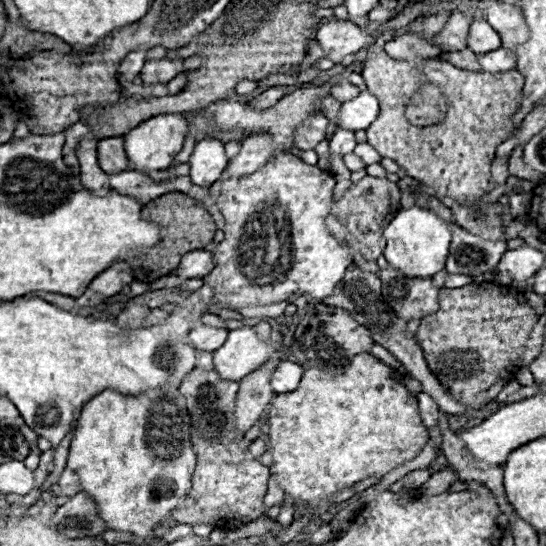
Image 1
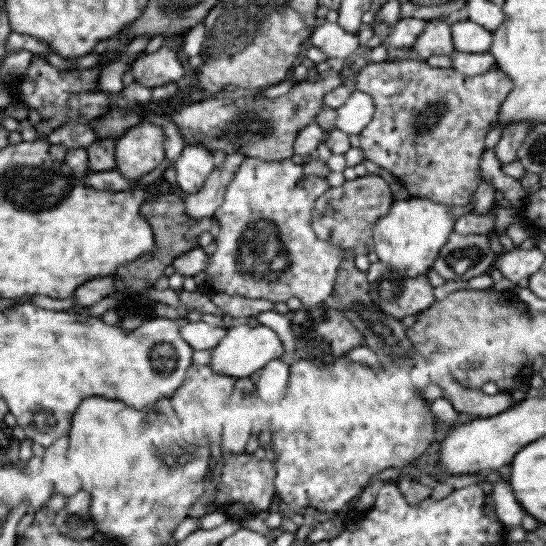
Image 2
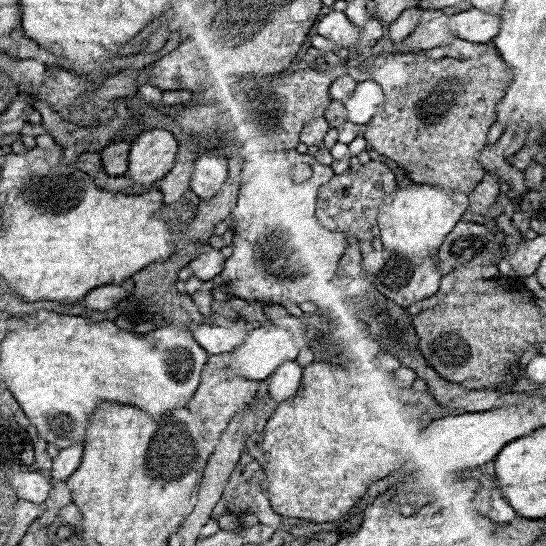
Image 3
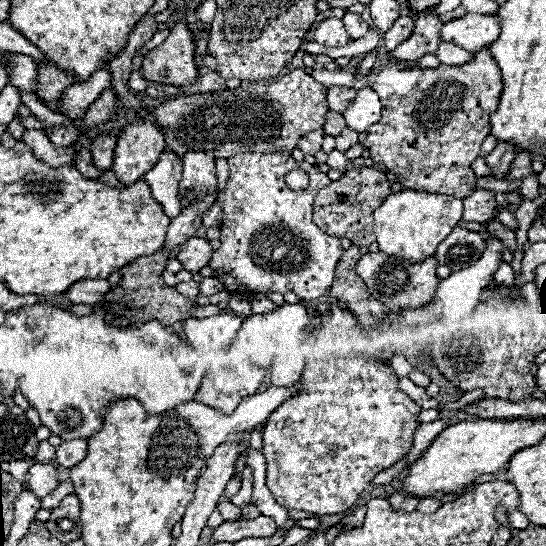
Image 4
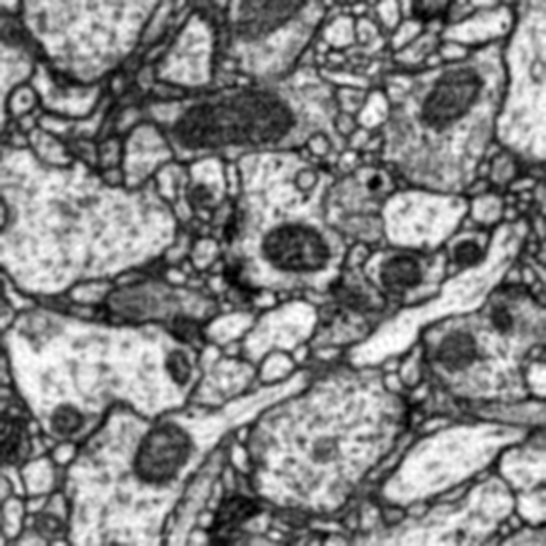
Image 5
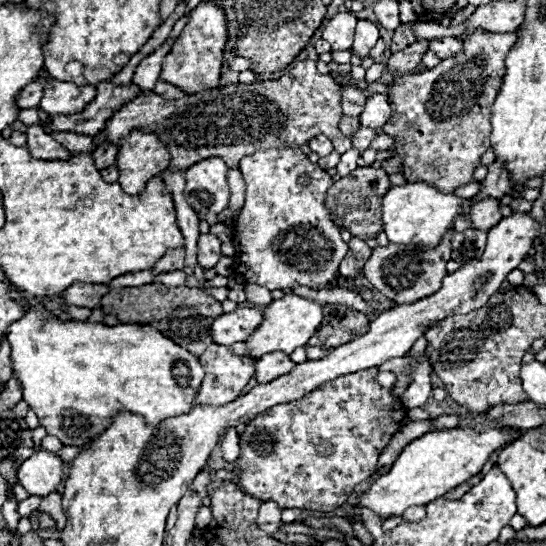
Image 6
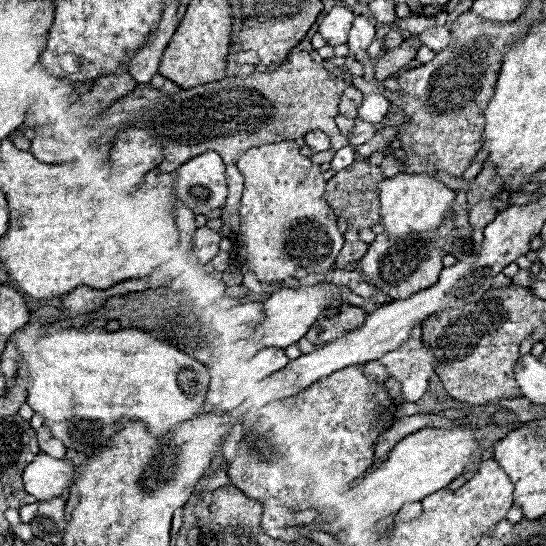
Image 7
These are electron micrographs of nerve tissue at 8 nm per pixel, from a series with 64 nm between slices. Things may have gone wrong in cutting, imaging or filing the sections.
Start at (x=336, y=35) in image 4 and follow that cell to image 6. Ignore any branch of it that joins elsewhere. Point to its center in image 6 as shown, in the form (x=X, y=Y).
(x=339, y=32)

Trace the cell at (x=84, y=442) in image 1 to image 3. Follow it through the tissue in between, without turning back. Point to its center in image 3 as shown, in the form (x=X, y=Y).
(x=138, y=482)

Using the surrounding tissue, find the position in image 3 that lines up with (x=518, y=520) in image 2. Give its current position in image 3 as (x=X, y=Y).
(x=504, y=516)

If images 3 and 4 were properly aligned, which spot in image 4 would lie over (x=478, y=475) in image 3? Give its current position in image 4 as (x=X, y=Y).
(x=491, y=482)

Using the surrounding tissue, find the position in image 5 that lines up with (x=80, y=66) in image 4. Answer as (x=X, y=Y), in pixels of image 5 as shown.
(x=88, y=66)

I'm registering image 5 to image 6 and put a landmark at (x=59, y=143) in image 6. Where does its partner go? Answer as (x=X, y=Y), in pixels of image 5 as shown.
(x=59, y=143)

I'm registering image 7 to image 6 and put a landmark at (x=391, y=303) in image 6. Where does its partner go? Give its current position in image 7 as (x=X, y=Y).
(x=387, y=298)

